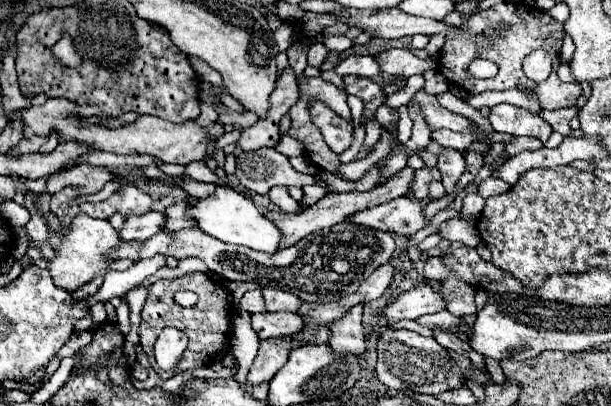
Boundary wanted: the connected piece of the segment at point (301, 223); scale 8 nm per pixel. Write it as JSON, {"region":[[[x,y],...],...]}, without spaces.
{"region":[[[405,166],[399,174],[395,174],[393,178],[389,178],[383,186],[375,186],[373,190],[369,192],[345,192],[345,194],[327,194],[325,198],[321,198],[317,204],[309,206],[305,212],[297,212],[297,214],[285,214],[285,212],[265,212],[263,216],[267,220],[271,220],[279,232],[283,234],[283,246],[279,248],[289,248],[293,244],[297,244],[301,238],[305,238],[307,234],[315,232],[315,230],[321,230],[321,228],[327,228],[327,226],[335,226],[339,222],[343,222],[347,216],[359,212],[359,210],[365,210],[365,208],[373,208],[377,204],[383,204],[383,202],[389,202],[393,198],[399,198],[403,194],[409,192],[409,186],[415,178],[415,170],[411,170],[409,166]]]}

